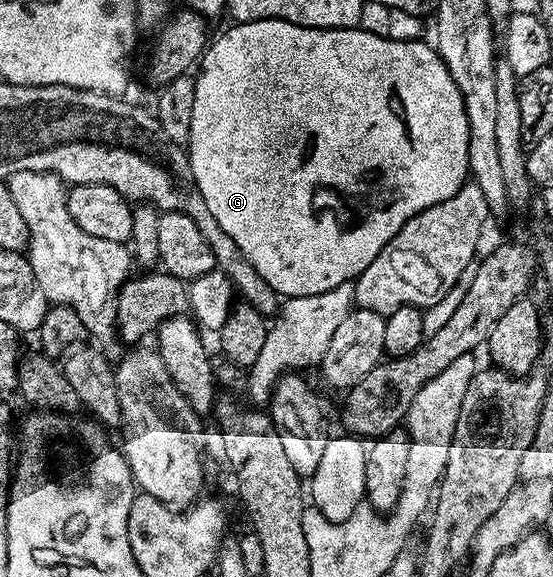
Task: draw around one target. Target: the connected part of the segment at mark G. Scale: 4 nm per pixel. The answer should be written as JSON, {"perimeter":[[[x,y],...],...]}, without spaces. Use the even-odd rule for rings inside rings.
{"perimeter":[[[278,18],[239,22],[230,27],[226,34],[221,34],[214,42],[212,39],[208,43],[205,53],[199,59],[199,69],[195,74],[195,100],[187,153],[191,172],[195,176],[195,184],[199,184],[199,192],[203,192],[203,200],[207,203],[211,216],[215,216],[215,220],[219,220],[219,228],[223,228],[223,232],[227,232],[227,236],[231,236],[231,240],[235,240],[235,244],[239,244],[239,252],[243,252],[243,256],[247,256],[251,268],[255,268],[255,272],[259,272],[259,276],[263,276],[263,280],[267,280],[267,284],[271,284],[271,288],[282,299],[315,296],[319,292],[331,292],[331,288],[339,288],[339,284],[344,282],[353,282],[364,272],[367,264],[371,264],[371,260],[375,260],[375,256],[379,256],[379,252],[383,252],[386,244],[397,235],[399,228],[403,228],[403,224],[407,224],[407,220],[411,220],[411,216],[415,216],[435,204],[443,204],[443,200],[451,200],[451,196],[455,196],[455,192],[459,192],[459,188],[465,186],[470,177],[467,112],[464,111],[464,100],[460,96],[455,80],[452,79],[451,72],[448,71],[447,64],[429,42],[428,44],[425,42],[400,42],[397,38],[384,38],[381,34],[372,34],[371,31],[365,30],[366,28],[320,30],[310,26],[291,24]]]}

